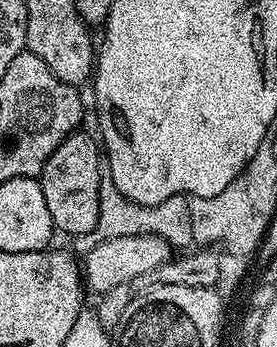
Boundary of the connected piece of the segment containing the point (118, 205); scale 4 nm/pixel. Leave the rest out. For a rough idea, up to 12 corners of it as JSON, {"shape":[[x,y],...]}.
{"shape":[[101,173],[99,219],[89,236],[156,234],[173,248],[195,238],[178,194],[156,206],[129,202]]}

